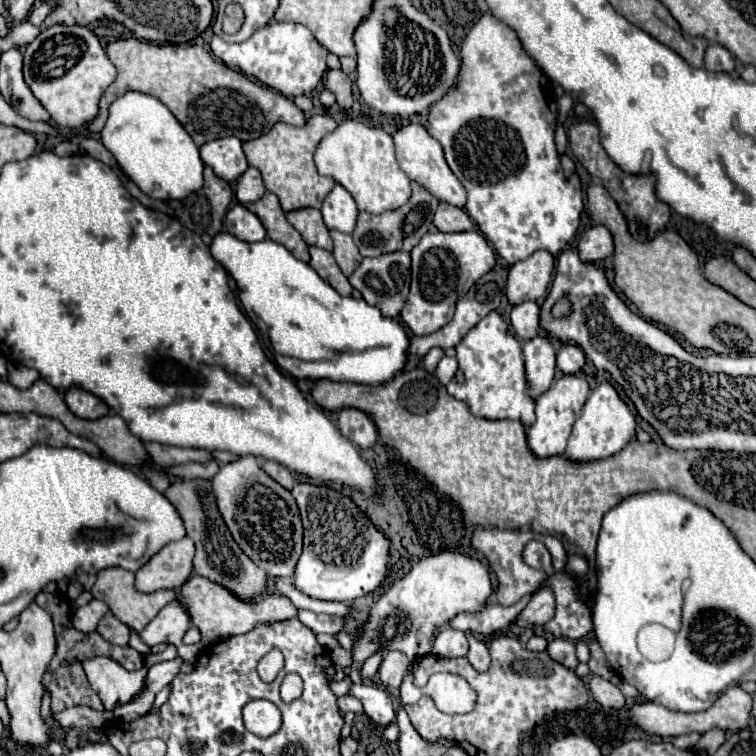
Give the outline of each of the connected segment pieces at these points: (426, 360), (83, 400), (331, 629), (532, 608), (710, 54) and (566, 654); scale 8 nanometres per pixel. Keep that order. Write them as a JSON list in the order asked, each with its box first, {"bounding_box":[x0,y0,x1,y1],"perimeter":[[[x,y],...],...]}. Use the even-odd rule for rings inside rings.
[{"bounding_box":[421,348,443,372],"perimeter":[[[431,348],[425,356],[423,356],[423,362],[421,362],[421,368],[425,370],[425,372],[435,372],[435,368],[437,368],[437,364],[439,364],[439,360],[443,358],[443,348]]]},{"bounding_box":[65,388,109,420],"perimeter":[[[71,388],[65,392],[65,402],[69,406],[69,410],[79,416],[79,418],[87,418],[87,420],[95,420],[101,416],[109,414],[107,404],[103,404],[103,400],[99,400],[95,394],[81,390],[81,388]]]},{"bounding_box":[297,610,345,636],"perimeter":[[[299,610],[297,616],[305,626],[309,626],[317,634],[331,634],[337,636],[345,628],[345,618],[341,616],[329,616],[329,614],[317,614],[311,610]]]},{"bounding_box":[517,588,555,628],"perimeter":[[[543,588],[517,614],[517,620],[519,624],[523,624],[523,628],[533,628],[533,626],[543,626],[545,622],[549,622],[553,614],[555,614],[555,596],[551,590]]]},{"bounding_box":[703,44,735,74],"perimeter":[[[709,44],[703,60],[705,60],[705,68],[709,72],[727,72],[727,74],[731,74],[735,70],[735,58],[731,56],[729,50],[725,50],[719,44]]]},{"bounding_box":[547,638,577,670],"perimeter":[[[559,638],[559,640],[551,640],[549,646],[547,646],[547,654],[559,662],[561,666],[565,666],[567,670],[575,670],[577,668],[577,658],[575,658],[575,644],[565,640],[565,638]]]}]

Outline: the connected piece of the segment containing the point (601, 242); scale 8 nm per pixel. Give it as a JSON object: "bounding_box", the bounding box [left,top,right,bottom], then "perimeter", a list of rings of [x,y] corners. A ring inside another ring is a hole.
{"bounding_box":[579,224,615,262],"perimeter":[[[603,224],[589,228],[579,240],[579,252],[581,252],[583,262],[599,262],[599,260],[611,256],[613,250],[615,250],[613,236],[611,236],[611,232],[607,232],[607,228]]]}

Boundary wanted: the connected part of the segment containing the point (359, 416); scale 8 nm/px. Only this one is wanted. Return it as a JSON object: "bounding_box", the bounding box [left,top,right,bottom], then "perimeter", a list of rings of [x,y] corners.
{"bounding_box":[339,408,377,448],"perimeter":[[[343,408],[339,412],[339,430],[361,448],[369,448],[377,440],[377,426],[373,418],[359,408]]]}

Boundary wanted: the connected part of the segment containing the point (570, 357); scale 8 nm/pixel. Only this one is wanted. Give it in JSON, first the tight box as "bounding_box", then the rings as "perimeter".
{"bounding_box":[557,344,585,374],"perimeter":[[[565,344],[557,354],[557,368],[563,374],[577,374],[585,364],[585,354],[577,344]]]}

